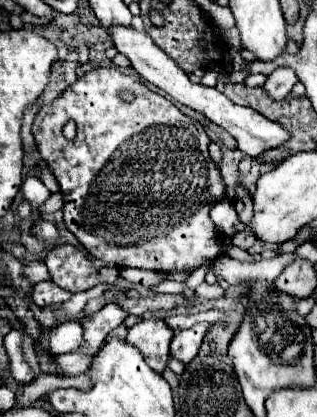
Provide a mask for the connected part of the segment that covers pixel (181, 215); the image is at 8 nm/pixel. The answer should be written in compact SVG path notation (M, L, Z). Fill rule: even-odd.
M95 68L91 72L87 72L83 78L79 78L75 84L71 84L59 98L55 98L51 104L43 106L37 116L35 116L35 122L33 122L33 136L39 144L39 150L41 150L41 156L43 160L49 164L49 170L55 174L59 186L61 186L61 194L63 194L63 220L65 220L65 226L71 234L75 234L75 238L85 246L85 250L95 256L97 260L101 260L103 264L115 264L119 268L123 266L133 266L133 268L143 268L143 270L155 270L155 272L193 272L197 270L199 266L203 266L205 262L211 262L211 260L217 260L219 254L221 254L221 234L217 232L211 216L209 216L209 210L225 196L225 182L221 178L221 172L217 168L217 164L213 162L213 158L209 156L209 136L205 132L205 128L189 118L187 114L183 114L173 102L169 102L167 98L163 98L161 94L153 92L151 88L147 88L141 80L135 80L133 76L127 76L123 74L119 68ZM131 88L135 100L131 102L125 102L121 98L123 90ZM73 120L77 124L77 136L75 140L67 140L65 136L61 136L61 128Z

